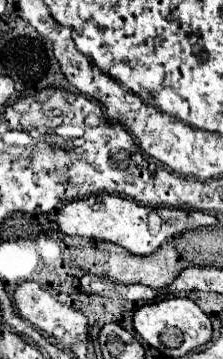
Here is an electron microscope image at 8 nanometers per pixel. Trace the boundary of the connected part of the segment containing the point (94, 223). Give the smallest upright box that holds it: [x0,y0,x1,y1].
[57,196,166,254]

